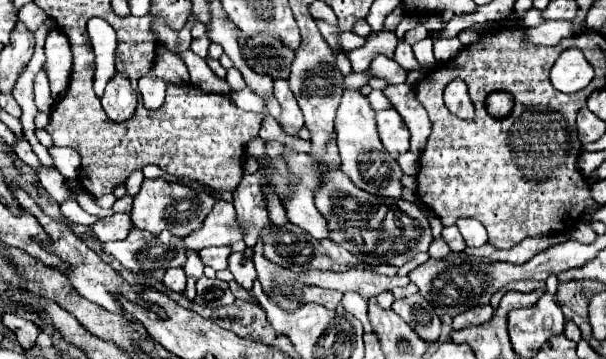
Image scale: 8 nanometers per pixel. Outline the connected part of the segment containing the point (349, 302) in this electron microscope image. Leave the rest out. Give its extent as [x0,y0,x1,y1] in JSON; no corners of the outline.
[341,291,371,331]

